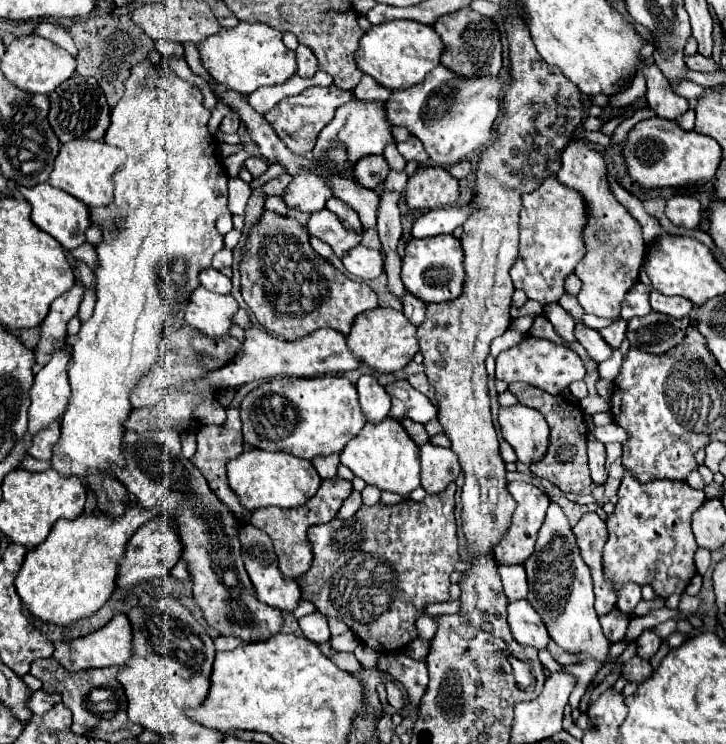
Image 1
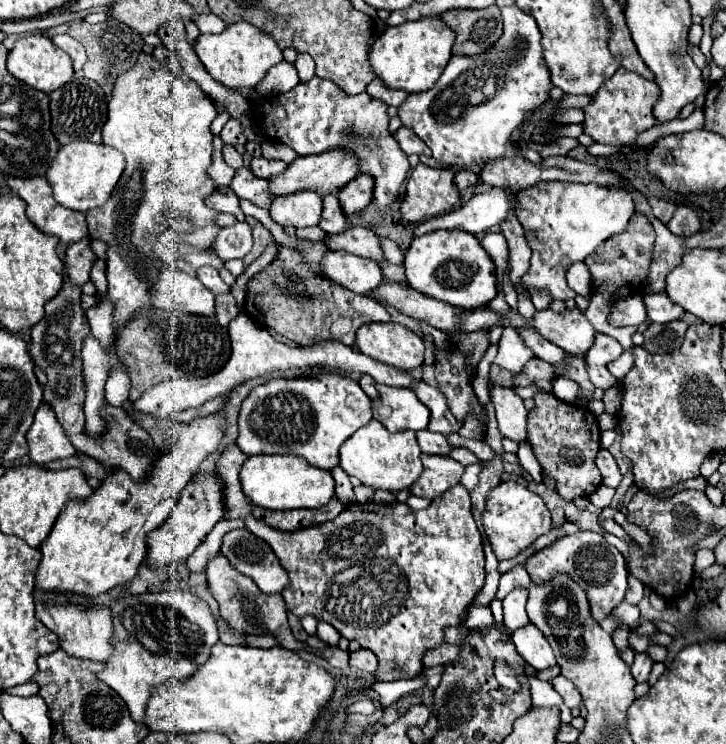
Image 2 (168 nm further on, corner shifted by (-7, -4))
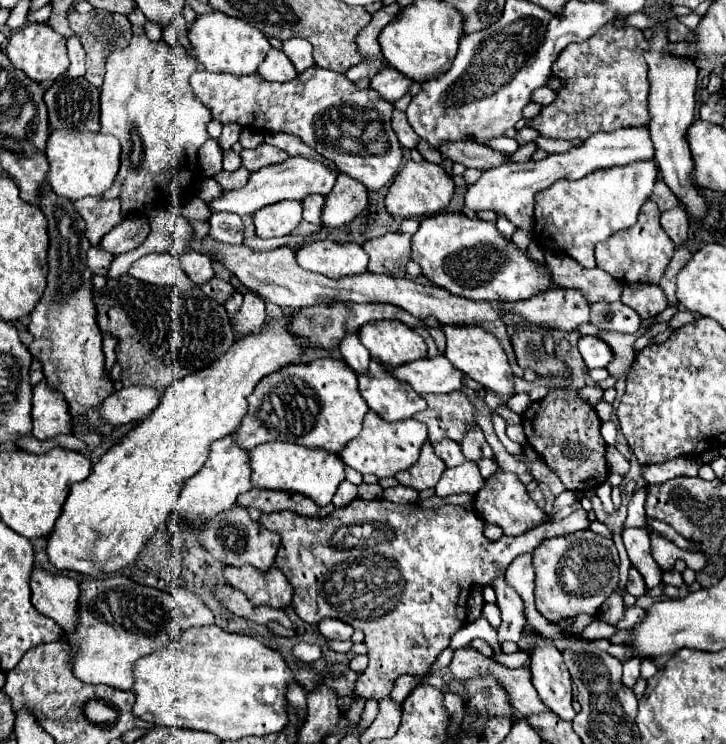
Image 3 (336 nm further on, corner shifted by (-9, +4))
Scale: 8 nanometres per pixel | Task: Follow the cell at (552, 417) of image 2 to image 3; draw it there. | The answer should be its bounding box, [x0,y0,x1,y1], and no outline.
[521,388,607,492]

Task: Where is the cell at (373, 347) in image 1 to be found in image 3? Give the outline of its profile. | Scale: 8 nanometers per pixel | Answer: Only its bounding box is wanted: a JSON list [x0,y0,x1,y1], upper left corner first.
[359,320,427,366]

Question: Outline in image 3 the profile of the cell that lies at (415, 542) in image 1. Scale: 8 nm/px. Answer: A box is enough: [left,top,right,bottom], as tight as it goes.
[259,498,591,700]

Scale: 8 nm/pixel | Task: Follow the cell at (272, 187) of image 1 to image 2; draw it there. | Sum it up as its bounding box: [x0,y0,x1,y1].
[231,168,275,210]

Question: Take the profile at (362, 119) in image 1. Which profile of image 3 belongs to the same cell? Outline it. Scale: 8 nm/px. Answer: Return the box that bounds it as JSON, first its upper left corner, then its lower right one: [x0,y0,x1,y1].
[207,156,337,216]

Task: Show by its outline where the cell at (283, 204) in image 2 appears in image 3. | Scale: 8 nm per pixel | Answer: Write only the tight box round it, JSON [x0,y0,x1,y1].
[253,200,303,238]

